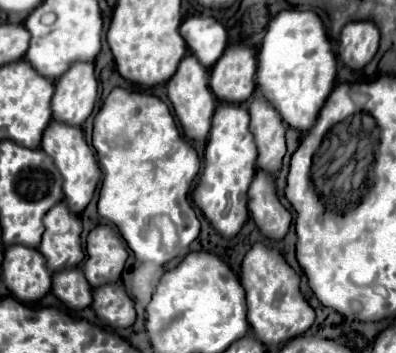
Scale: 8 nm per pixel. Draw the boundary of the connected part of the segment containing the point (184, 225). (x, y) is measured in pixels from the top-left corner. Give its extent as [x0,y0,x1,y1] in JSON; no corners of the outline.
[93,88,199,264]

